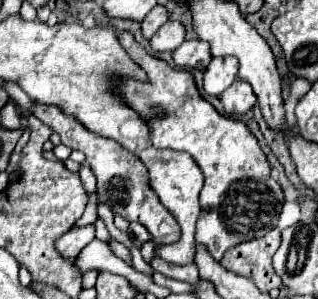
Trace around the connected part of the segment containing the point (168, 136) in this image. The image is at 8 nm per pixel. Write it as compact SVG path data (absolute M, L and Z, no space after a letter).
M130 32L120 34L120 44L150 78L148 84L128 80L128 88L120 84L120 92L128 96L128 104L132 104L152 128L152 144L156 144L156 148L188 152L204 172L196 242L204 244L214 260L220 262L224 252L232 246L260 238L276 228L284 194L280 184L270 176L270 164L248 126L240 120L220 116L214 106L198 94L190 72L174 70L164 60L150 56Z

